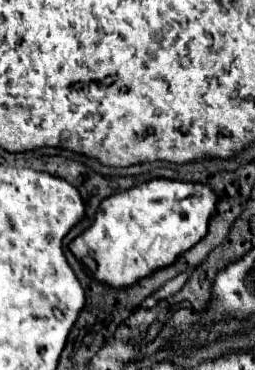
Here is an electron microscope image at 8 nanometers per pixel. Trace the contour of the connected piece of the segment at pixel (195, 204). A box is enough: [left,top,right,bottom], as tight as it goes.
[69,179,215,289]

